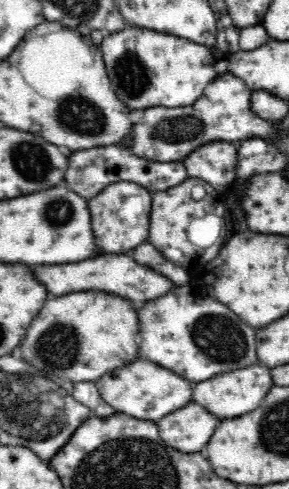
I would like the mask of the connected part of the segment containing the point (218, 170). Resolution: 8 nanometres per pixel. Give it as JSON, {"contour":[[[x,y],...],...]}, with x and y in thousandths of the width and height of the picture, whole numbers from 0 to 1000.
{"contour":[[[782,288],[720,290],[630,329],[654,362],[699,366],[744,387],[782,391],[817,372],[824,297]]]}

